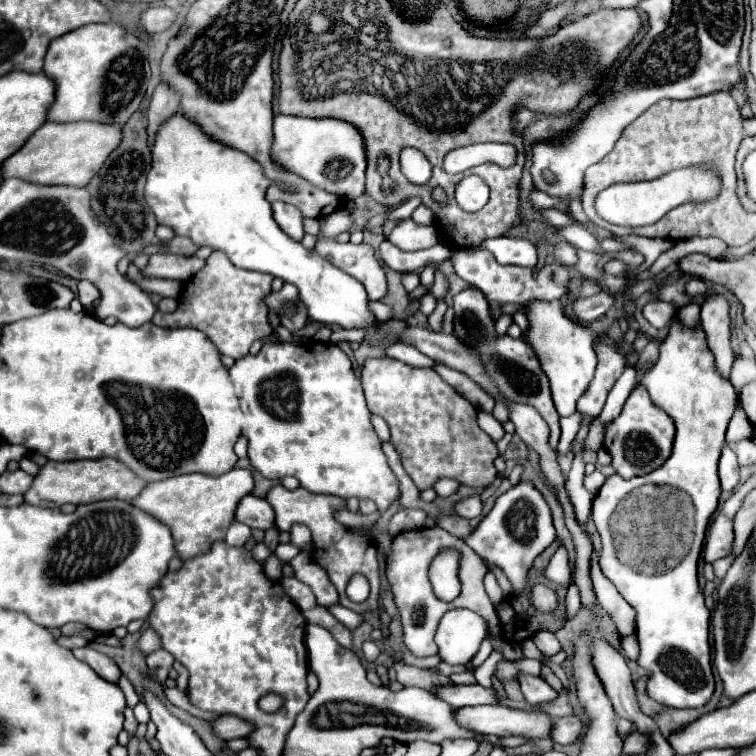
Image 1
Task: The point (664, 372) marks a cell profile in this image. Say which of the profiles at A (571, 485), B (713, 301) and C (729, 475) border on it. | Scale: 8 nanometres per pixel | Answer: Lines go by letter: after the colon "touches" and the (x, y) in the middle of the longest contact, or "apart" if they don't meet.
A: touches (591, 505)
B: touches (713, 353)
C: touches (717, 468)

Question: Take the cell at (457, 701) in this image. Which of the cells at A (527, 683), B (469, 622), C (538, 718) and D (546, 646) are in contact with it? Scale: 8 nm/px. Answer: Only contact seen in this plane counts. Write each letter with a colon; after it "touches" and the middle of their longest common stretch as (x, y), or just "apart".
A: apart
B: apart
C: touches (478, 705)
D: apart

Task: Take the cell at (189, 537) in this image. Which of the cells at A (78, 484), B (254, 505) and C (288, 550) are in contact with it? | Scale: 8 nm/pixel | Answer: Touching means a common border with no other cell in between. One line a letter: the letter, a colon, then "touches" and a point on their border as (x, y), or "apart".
A: touches (138, 494)
B: touches (237, 504)
C: apart

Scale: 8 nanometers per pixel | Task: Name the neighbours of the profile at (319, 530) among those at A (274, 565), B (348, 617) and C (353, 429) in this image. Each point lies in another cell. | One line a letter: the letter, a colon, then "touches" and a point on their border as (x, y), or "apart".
A: apart
B: touches (351, 609)
C: touches (322, 494)

